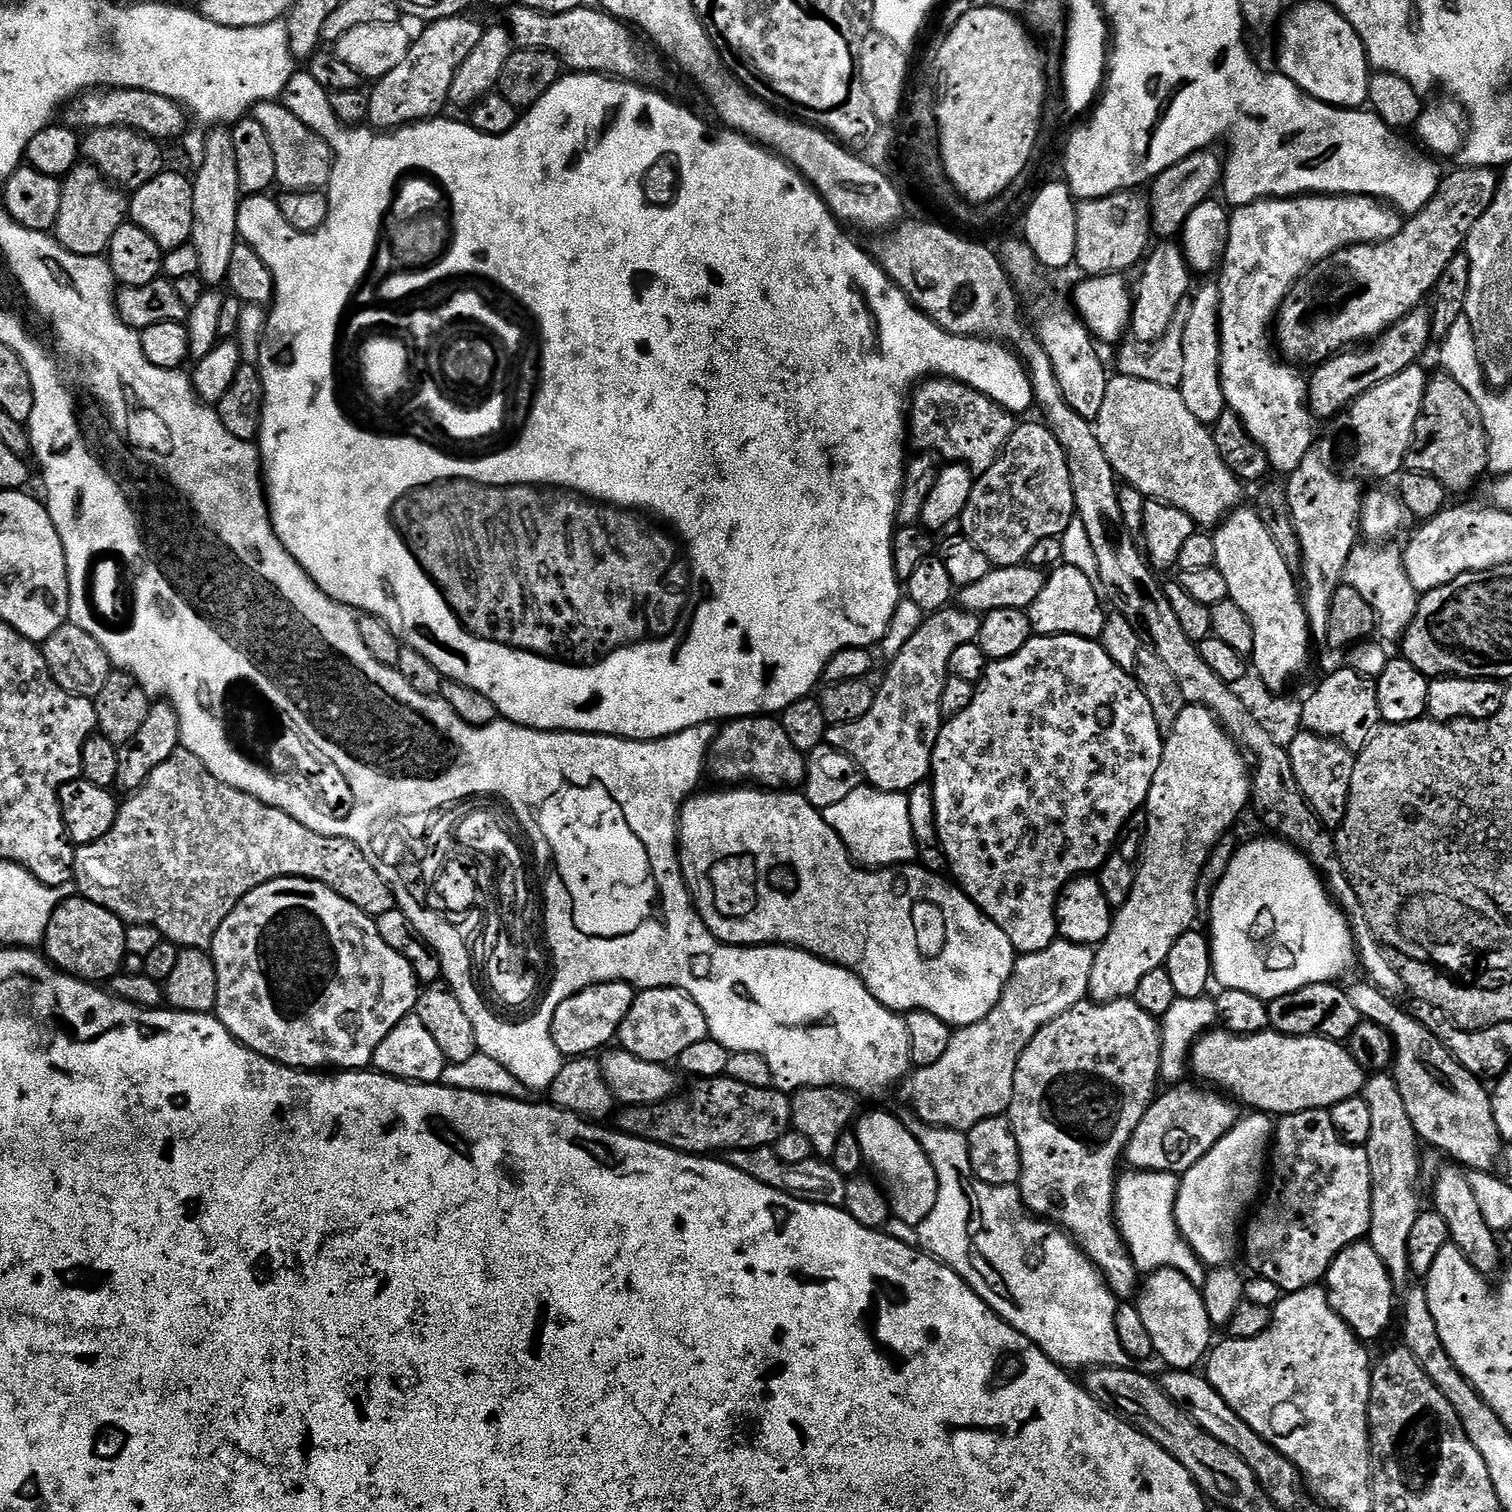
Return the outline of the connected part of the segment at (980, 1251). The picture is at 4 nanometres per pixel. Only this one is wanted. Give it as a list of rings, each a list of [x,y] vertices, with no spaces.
[[[915,1114],[909,1115],[906,1120],[907,1126],[914,1134],[914,1138],[922,1146],[926,1158],[930,1158],[930,1166],[934,1166],[934,1174],[938,1178],[938,1198],[934,1202],[934,1210],[926,1214],[926,1218],[918,1225],[920,1233],[919,1247],[928,1255],[942,1264],[947,1264],[968,1283],[971,1288],[983,1298],[984,1301],[998,1313],[1005,1322],[1014,1330],[1018,1330],[1026,1338],[1030,1338],[1032,1344],[1042,1349],[1048,1357],[1059,1364],[1065,1370],[1080,1368],[1087,1370],[1097,1366],[1102,1368],[1130,1368],[1133,1367],[1134,1361],[1128,1357],[1126,1350],[1122,1350],[1122,1342],[1118,1342],[1118,1334],[1114,1330],[1114,1318],[1116,1317],[1117,1297],[1112,1295],[1111,1288],[1108,1287],[1105,1279],[1101,1276],[1099,1270],[1088,1261],[1088,1255],[1080,1251],[1079,1244],[1064,1231],[1063,1228],[1043,1219],[1032,1215],[1024,1206],[1024,1199],[1020,1197],[1019,1187],[1007,1184],[1006,1186],[990,1186],[982,1182],[972,1172],[970,1166],[970,1154],[968,1153],[968,1137],[963,1131],[954,1128],[938,1128],[934,1124],[925,1124],[919,1120]]]

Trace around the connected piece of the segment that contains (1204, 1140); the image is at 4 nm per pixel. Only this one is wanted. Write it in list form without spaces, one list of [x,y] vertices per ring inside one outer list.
[[[1188,1082],[1169,1088],[1172,1088],[1169,1092],[1161,1091],[1153,1099],[1130,1138],[1126,1160],[1132,1163],[1129,1165],[1133,1169],[1141,1172],[1186,1173],[1236,1125],[1237,1105],[1227,1095],[1216,1090],[1199,1092],[1191,1088]]]

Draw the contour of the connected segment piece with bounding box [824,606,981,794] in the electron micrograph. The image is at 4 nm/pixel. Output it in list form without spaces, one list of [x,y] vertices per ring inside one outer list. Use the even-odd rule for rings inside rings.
[[[949,606],[941,612],[925,615],[918,630],[910,636],[902,650],[888,664],[888,673],[884,681],[876,688],[874,706],[870,706],[870,714],[849,724],[834,724],[824,736],[824,743],[832,748],[845,752],[856,764],[859,775],[864,776],[871,787],[879,792],[903,792],[907,794],[914,786],[925,783],[929,779],[932,768],[932,755],[936,739],[940,733],[942,717],[940,699],[942,686],[949,678],[948,667],[950,657],[958,646],[975,644],[980,638],[981,617],[975,612],[965,612],[959,606]]]

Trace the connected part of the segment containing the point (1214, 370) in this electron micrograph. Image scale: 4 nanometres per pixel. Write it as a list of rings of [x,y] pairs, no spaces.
[[[1212,282],[1199,288],[1200,285],[1191,297],[1190,318],[1186,320],[1186,334],[1182,334],[1183,369],[1179,390],[1190,414],[1194,414],[1198,422],[1215,426],[1226,410],[1220,377],[1220,286]]]

